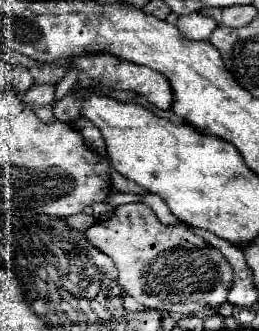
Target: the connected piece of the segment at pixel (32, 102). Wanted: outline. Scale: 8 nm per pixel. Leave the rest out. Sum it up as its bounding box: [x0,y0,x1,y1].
[22,85,54,109]

